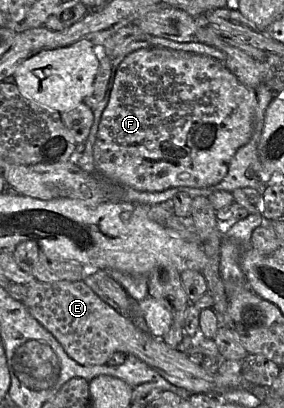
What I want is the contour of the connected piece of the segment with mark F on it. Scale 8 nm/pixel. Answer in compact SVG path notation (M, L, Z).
M157 46L136 50L118 66L110 100L100 120L93 148L96 173L145 192L215 185L225 177L237 150L251 139L256 105L255 90L242 84L211 56Z

